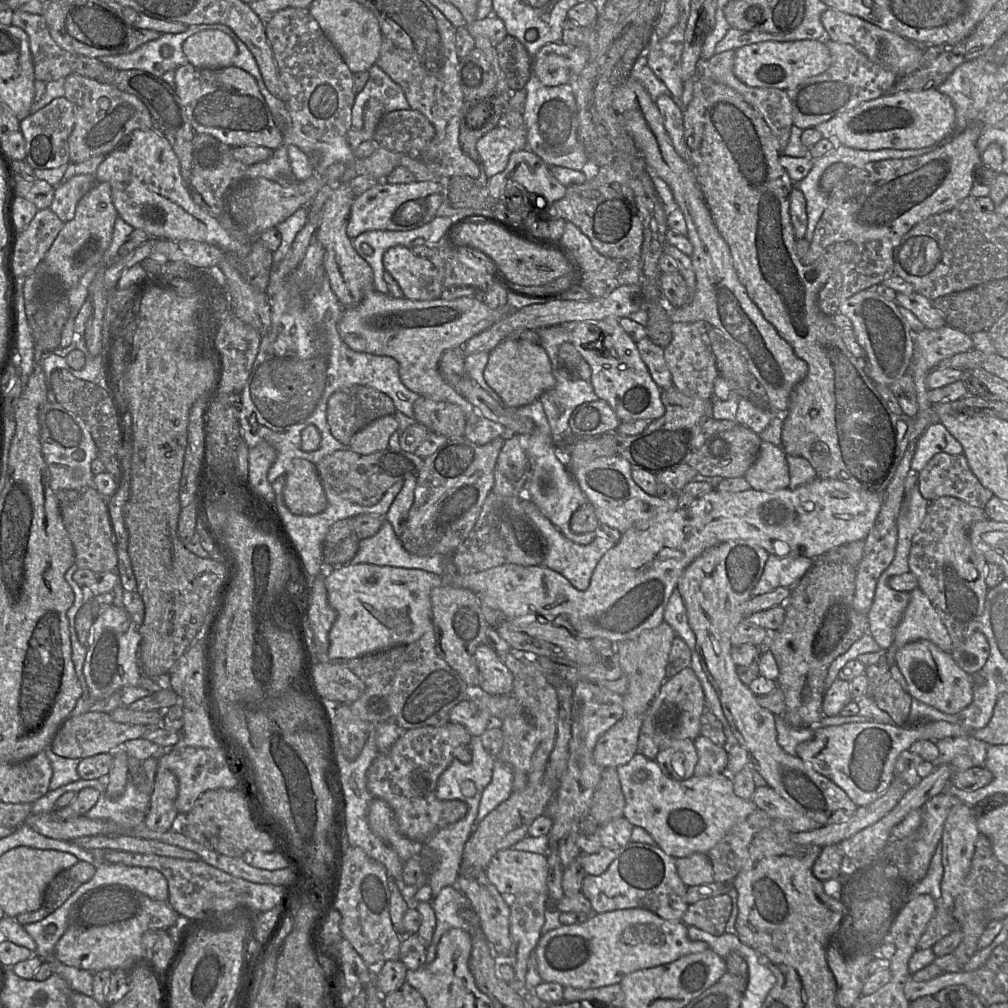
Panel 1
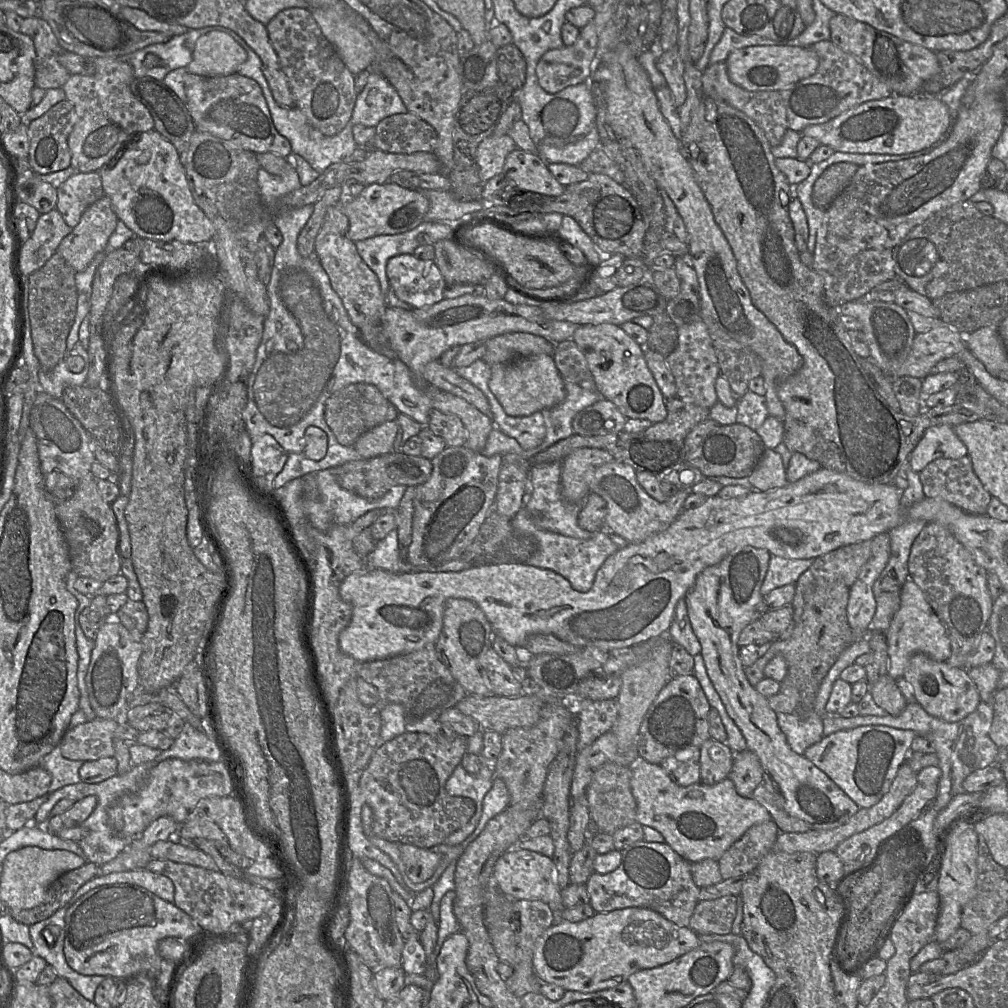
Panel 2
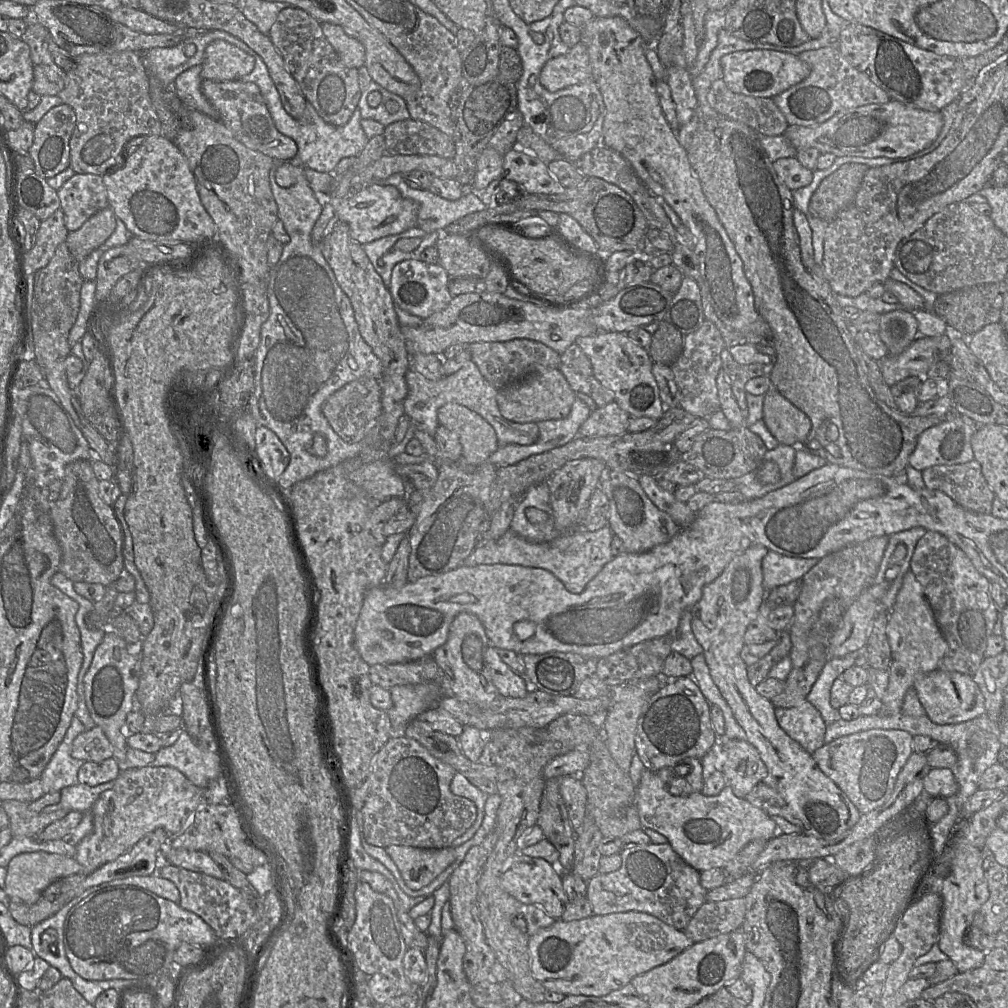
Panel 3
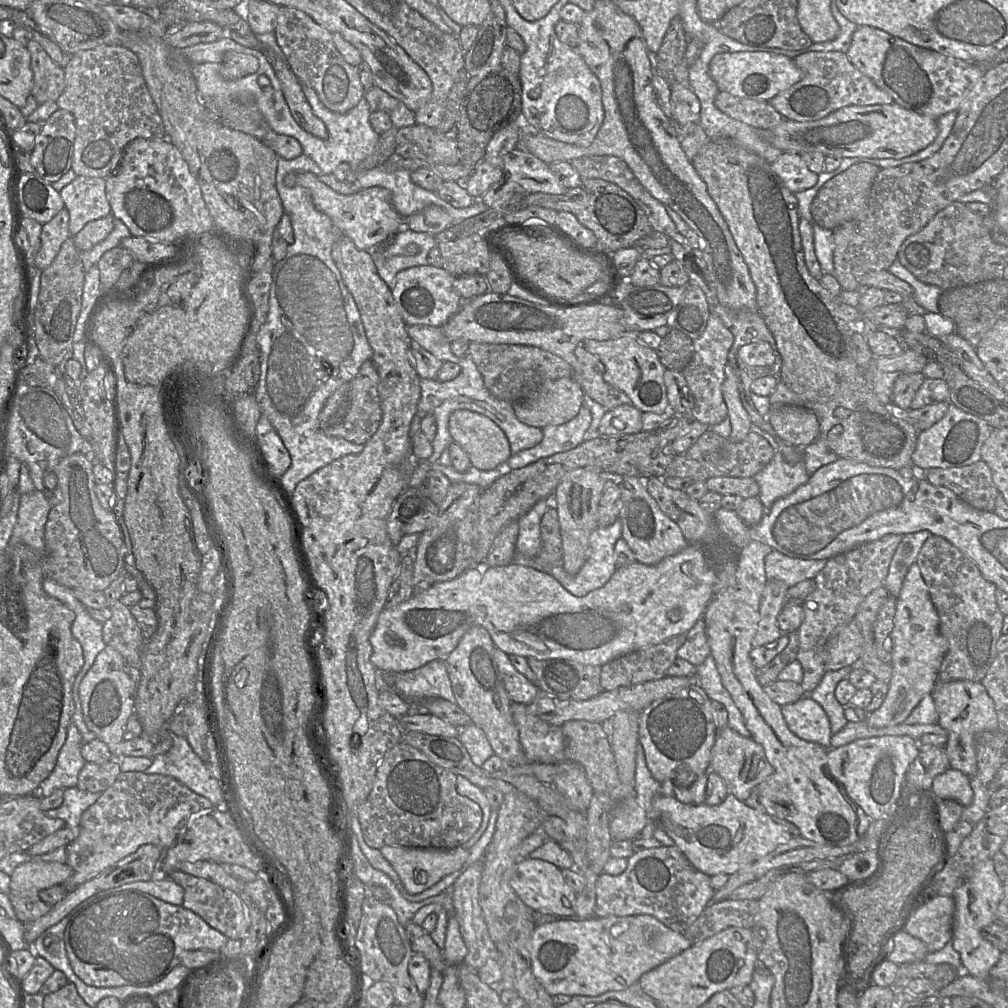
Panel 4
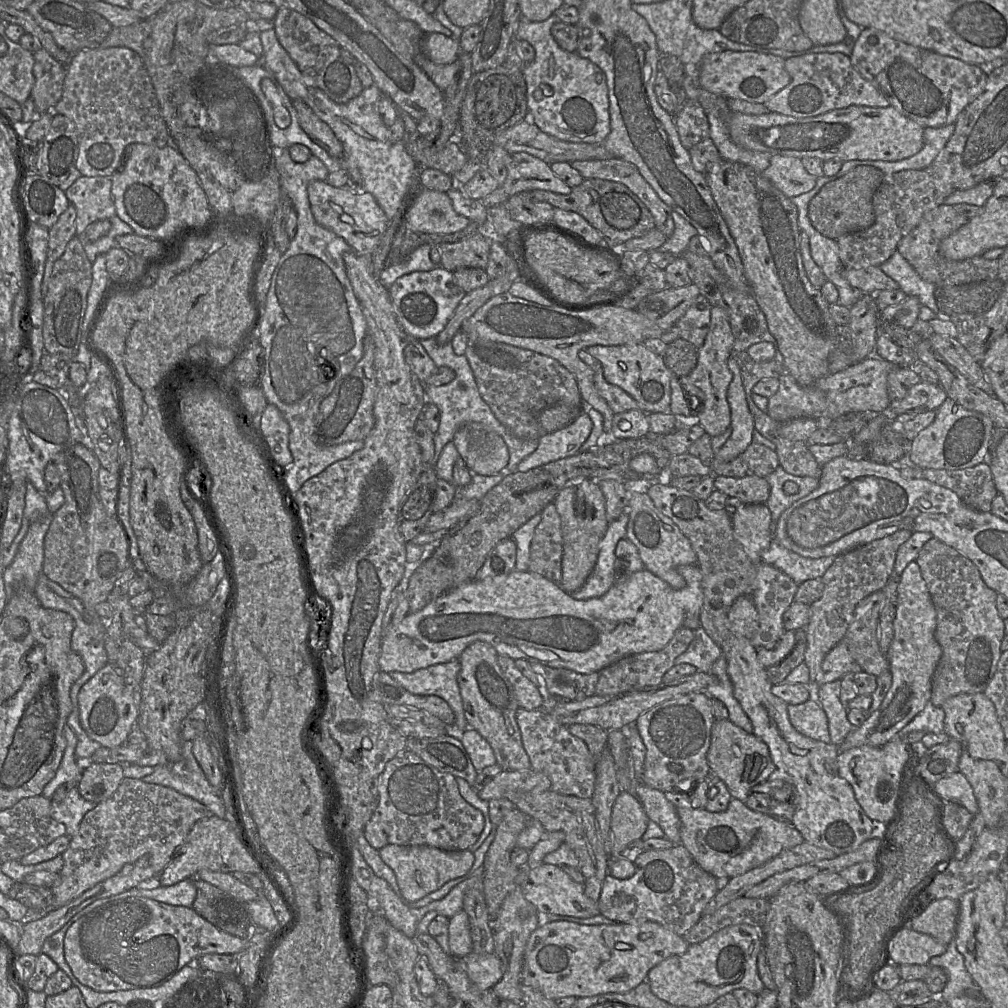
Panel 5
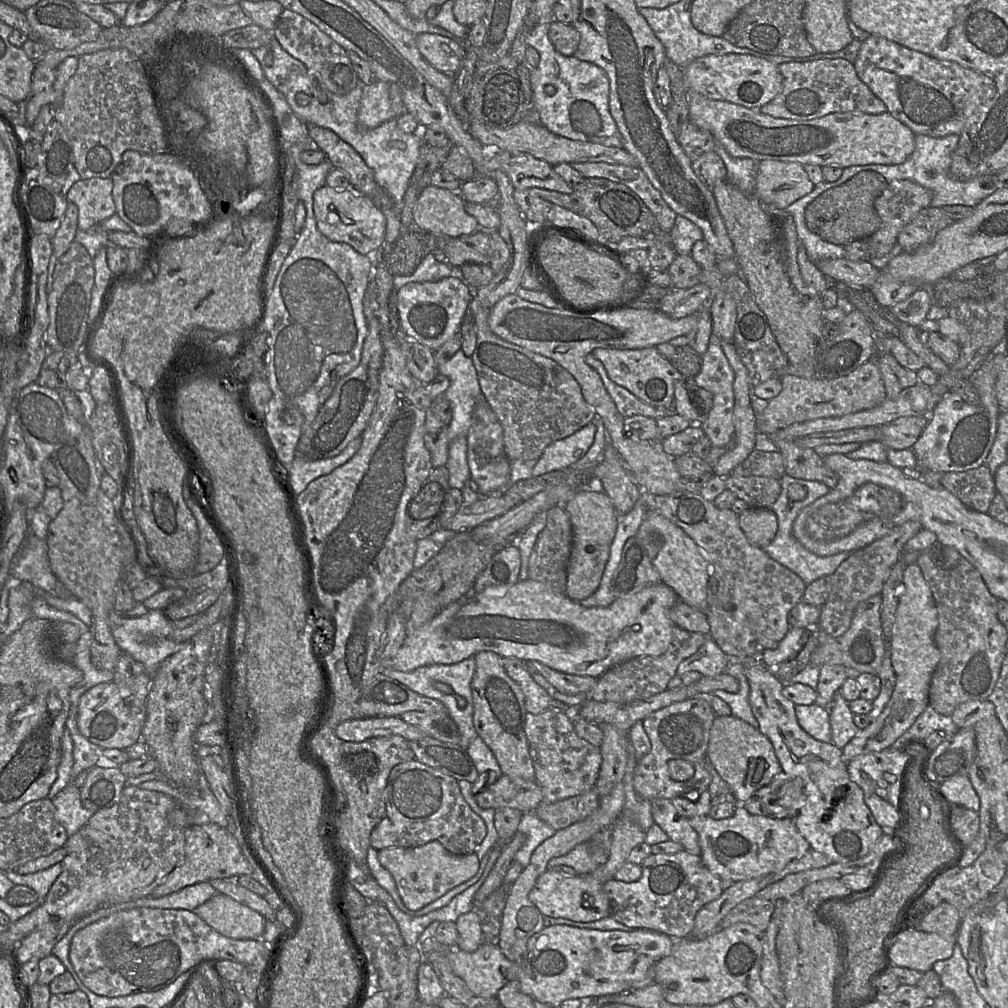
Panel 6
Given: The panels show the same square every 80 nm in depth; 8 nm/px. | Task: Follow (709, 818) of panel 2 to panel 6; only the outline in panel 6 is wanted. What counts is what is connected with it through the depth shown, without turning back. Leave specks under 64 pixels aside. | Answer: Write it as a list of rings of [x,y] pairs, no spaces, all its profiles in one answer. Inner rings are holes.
[[[738,801],[732,817],[715,820],[706,815],[688,820],[698,834],[702,862],[720,879],[736,882],[778,873],[811,848],[797,829],[794,819],[753,815],[746,810],[744,803]]]

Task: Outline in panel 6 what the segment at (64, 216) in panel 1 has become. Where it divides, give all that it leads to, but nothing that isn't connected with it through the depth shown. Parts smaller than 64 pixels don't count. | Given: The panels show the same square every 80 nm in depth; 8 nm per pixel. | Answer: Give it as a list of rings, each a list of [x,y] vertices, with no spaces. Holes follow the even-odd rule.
[[[111,178],[81,179],[75,182],[66,199],[79,210],[78,229],[87,231],[116,213]]]

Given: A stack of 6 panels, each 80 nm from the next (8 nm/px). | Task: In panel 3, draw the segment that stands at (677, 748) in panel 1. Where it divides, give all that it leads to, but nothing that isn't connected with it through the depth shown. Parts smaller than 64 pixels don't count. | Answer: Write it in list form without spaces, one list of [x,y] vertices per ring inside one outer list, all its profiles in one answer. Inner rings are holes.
[[[690,757],[684,759],[679,765],[690,767],[686,776],[676,775],[672,767],[664,767],[657,772],[667,791],[674,796],[688,796],[701,792],[703,787],[701,760]]]

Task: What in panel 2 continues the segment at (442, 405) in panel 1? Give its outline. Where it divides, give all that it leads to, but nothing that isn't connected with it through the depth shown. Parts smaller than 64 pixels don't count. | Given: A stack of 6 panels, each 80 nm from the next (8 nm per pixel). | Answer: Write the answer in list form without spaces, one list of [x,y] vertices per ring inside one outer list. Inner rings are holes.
[[[432,408],[427,428],[441,437],[446,447],[466,446],[466,430],[459,417],[454,414],[444,414]]]

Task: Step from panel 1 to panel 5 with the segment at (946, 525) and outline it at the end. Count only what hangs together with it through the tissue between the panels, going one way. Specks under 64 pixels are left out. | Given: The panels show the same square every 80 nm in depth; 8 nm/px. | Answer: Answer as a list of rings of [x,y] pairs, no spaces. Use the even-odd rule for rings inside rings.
[[[933,537],[921,548],[916,559],[926,582],[937,613],[935,639],[942,648],[942,656],[932,677],[930,702],[942,707],[949,698],[958,694],[984,693],[992,679],[1001,656],[1001,642],[1005,636],[1004,620],[999,616],[997,592],[989,588],[977,566],[963,553]]]

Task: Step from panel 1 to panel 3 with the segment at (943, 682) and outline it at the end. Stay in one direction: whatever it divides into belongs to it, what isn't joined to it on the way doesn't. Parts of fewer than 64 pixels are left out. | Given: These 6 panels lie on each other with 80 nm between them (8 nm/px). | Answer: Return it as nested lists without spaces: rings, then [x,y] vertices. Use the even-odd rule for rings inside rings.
[[[936,669],[917,677],[913,689],[926,715],[937,724],[958,724],[986,713],[984,697],[979,686],[971,676],[966,674]]]

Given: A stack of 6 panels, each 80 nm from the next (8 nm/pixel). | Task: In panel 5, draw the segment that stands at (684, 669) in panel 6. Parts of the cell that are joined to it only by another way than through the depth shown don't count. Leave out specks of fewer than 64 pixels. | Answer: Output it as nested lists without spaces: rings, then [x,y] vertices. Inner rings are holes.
[[[702,626],[693,631],[694,639],[687,650],[676,658],[675,663],[690,664],[700,672],[710,673],[715,661],[723,656],[722,649],[706,633]]]

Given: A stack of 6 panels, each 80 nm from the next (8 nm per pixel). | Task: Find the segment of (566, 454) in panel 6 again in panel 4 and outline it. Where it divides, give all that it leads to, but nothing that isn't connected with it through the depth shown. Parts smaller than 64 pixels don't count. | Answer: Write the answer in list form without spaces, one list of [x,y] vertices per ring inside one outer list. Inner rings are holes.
[[[582,405],[578,414],[570,421],[542,428],[543,437],[539,444],[511,455],[504,464],[511,470],[519,469],[541,458],[571,450],[584,441],[590,424],[590,411],[586,405]]]

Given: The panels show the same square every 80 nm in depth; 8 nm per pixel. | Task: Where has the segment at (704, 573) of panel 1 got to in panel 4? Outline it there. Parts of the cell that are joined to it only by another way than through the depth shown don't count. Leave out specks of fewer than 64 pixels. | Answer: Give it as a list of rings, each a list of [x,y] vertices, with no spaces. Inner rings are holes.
[[[751,541],[747,545],[745,545],[740,551],[737,552],[737,572],[735,585],[733,587],[729,587],[721,592],[714,594],[714,596],[708,603],[704,615],[702,617],[702,619],[705,622],[707,640],[711,650],[710,655],[714,658],[724,688],[729,692],[732,700],[734,701],[735,705],[737,706],[743,717],[746,728],[750,732],[750,737],[763,747],[768,762],[774,768],[774,772],[756,786],[757,799],[759,800],[759,802],[762,803],[762,807],[765,809],[769,816],[778,817],[794,824],[800,830],[800,836],[806,839],[809,839],[811,841],[823,845],[844,847],[855,843],[859,838],[861,838],[866,833],[872,819],[870,819],[870,817],[866,815],[866,813],[860,806],[858,806],[853,800],[850,799],[850,797],[846,793],[844,786],[830,773],[827,763],[828,749],[824,748],[820,744],[805,741],[797,737],[794,733],[790,731],[781,713],[781,706],[775,703],[764,692],[763,687],[757,681],[756,678],[757,668],[754,666],[750,658],[750,651],[753,648],[752,639],[755,636],[759,623],[760,603],[762,600],[765,584],[767,582],[764,559],[767,556],[767,554],[769,554],[772,550],[773,549],[767,544],[758,541]]]

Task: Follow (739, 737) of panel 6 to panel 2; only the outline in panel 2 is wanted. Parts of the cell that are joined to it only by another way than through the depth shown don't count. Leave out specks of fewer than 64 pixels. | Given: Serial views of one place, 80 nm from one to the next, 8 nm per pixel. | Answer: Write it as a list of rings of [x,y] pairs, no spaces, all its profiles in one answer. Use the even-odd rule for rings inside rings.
[[[748,749],[735,752],[728,778],[738,795],[751,798],[753,790],[763,781],[763,769],[758,757]]]

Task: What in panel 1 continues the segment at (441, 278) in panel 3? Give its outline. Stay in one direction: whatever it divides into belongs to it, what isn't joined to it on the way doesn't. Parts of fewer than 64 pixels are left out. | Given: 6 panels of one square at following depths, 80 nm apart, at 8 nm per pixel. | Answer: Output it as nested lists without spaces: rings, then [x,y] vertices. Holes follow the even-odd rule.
[[[398,245],[389,248],[384,253],[383,266],[397,282],[405,298],[409,300],[429,301],[441,297],[443,289],[441,275],[428,258],[417,257],[409,248]]]

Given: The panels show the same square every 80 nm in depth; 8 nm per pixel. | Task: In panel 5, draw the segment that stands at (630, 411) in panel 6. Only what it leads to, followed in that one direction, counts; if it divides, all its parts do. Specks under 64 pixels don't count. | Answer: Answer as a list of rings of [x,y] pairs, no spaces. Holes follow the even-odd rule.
[[[580,350],[578,357],[593,369],[595,386],[614,414],[639,409],[637,402],[628,393],[605,380],[603,368],[598,359],[594,358],[585,350]]]

